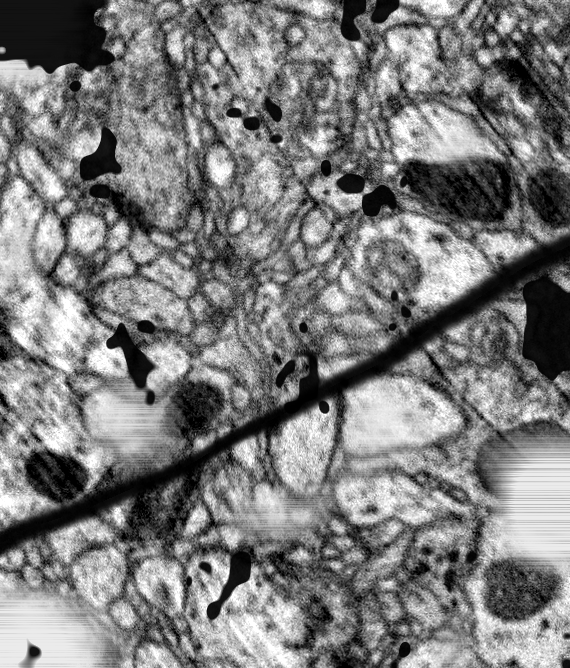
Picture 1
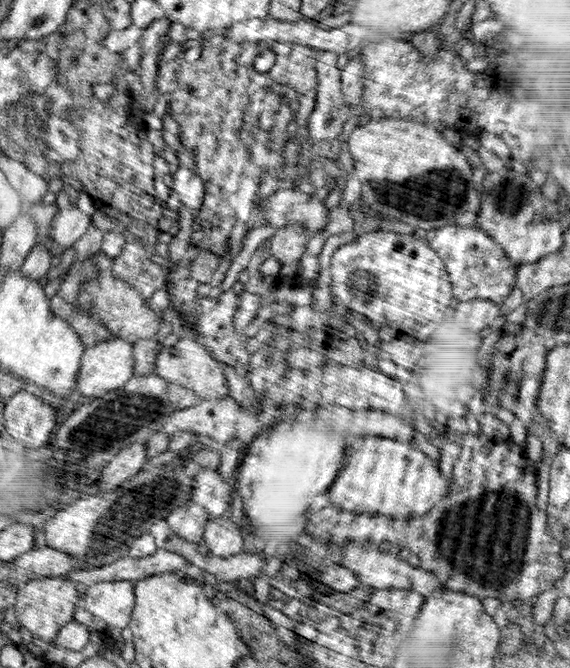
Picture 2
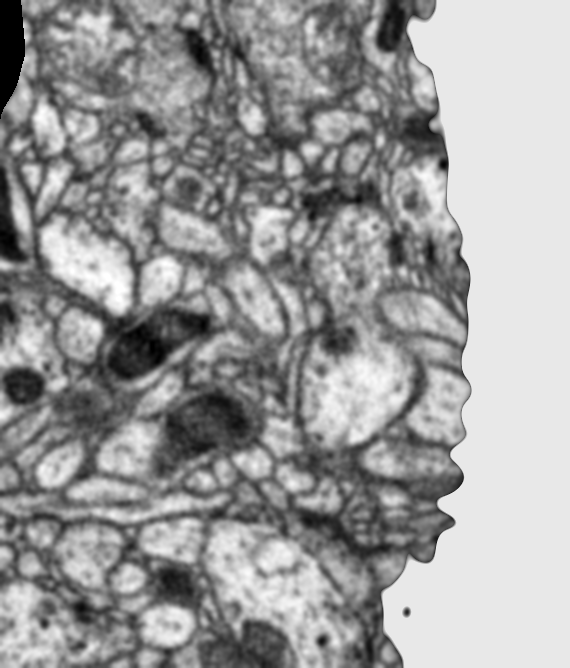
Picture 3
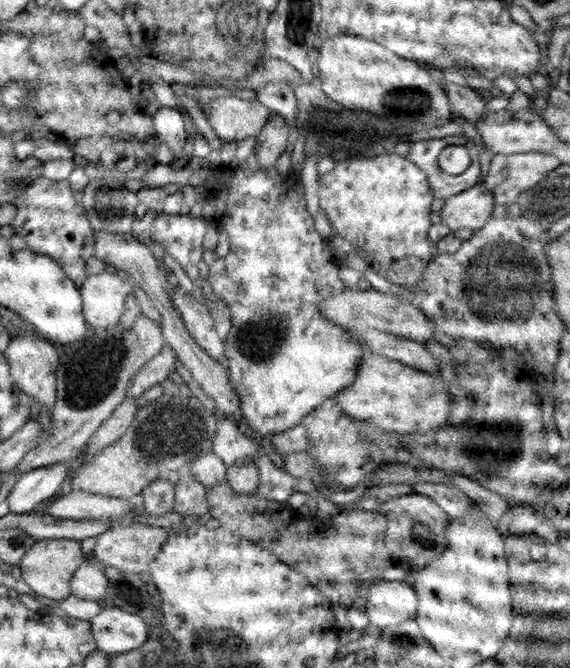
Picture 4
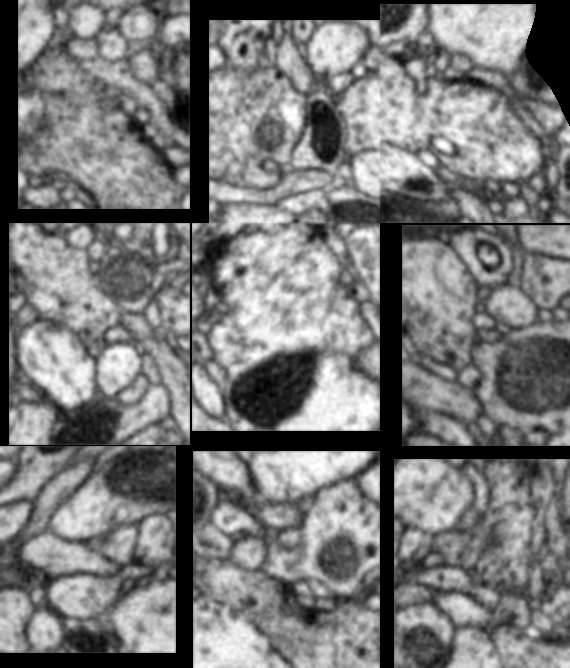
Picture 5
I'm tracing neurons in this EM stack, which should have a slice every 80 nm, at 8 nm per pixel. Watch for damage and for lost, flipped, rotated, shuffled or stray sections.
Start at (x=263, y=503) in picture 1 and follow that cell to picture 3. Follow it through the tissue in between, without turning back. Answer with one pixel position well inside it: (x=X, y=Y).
(x=296, y=478)

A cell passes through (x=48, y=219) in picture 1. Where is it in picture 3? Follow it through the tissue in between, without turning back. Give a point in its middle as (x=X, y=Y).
(x=60, y=171)

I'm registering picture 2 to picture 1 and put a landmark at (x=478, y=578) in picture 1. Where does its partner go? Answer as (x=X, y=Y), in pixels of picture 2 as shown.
(x=398, y=643)

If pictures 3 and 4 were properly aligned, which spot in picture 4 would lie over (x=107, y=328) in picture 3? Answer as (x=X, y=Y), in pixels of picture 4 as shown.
(x=59, y=352)

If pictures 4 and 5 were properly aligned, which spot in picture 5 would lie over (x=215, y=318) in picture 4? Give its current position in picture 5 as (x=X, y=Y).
(x=215, y=377)

